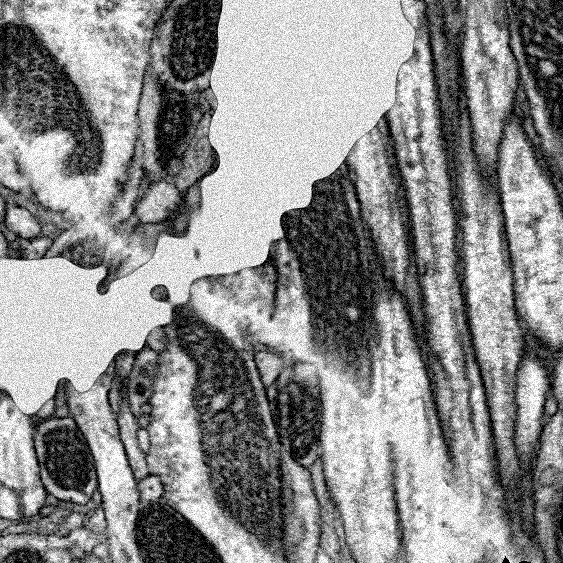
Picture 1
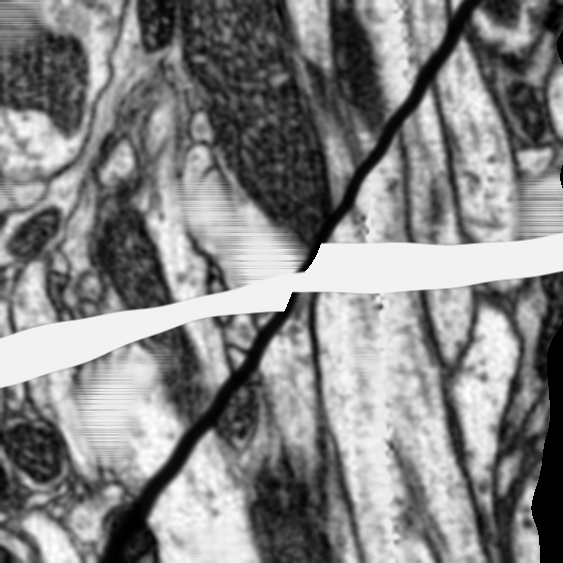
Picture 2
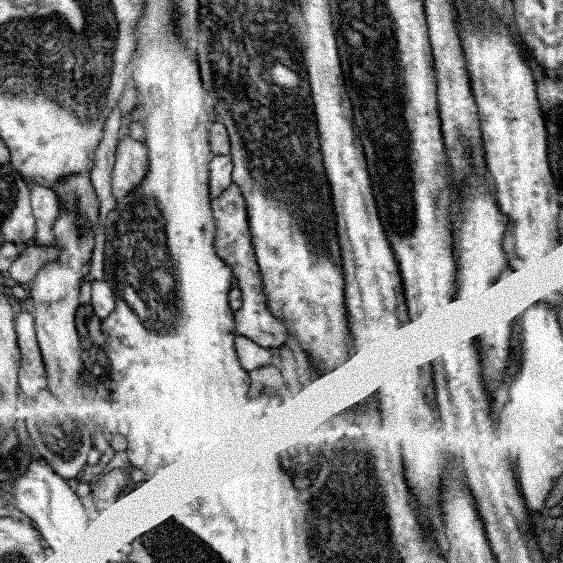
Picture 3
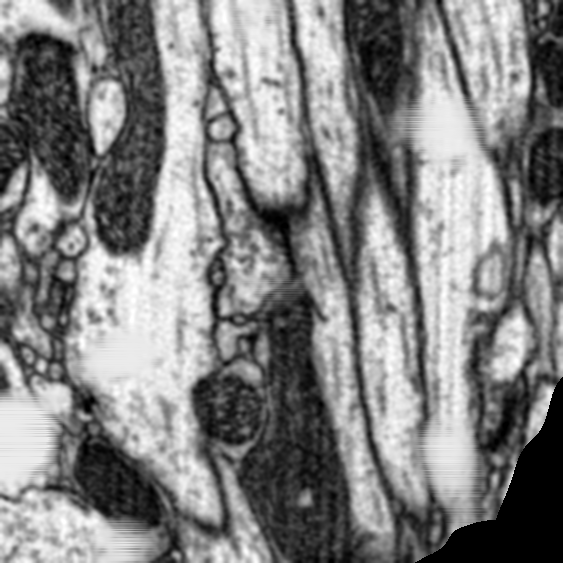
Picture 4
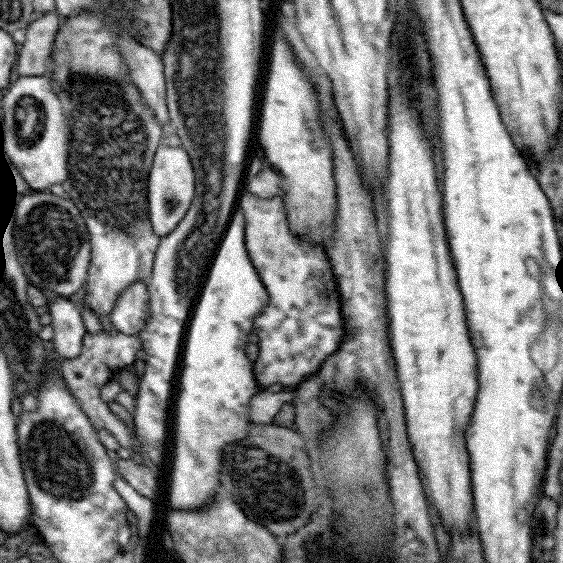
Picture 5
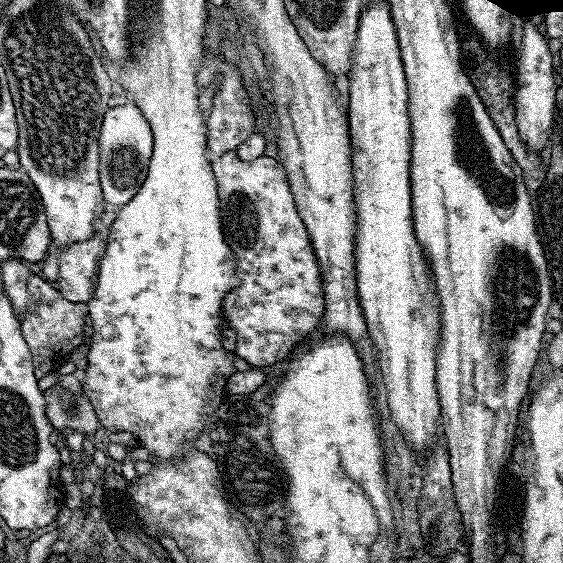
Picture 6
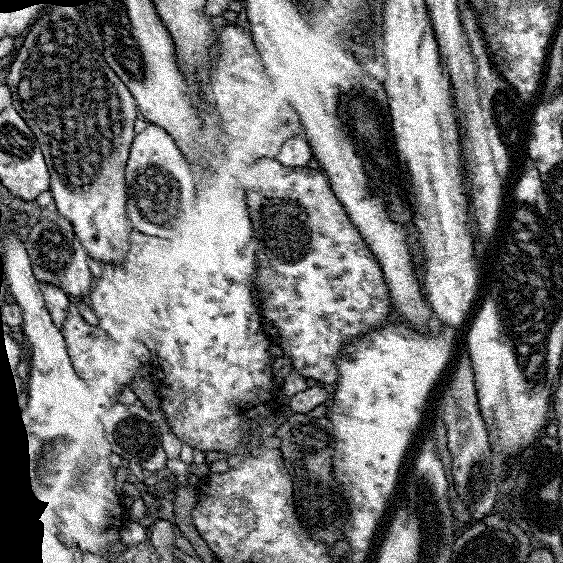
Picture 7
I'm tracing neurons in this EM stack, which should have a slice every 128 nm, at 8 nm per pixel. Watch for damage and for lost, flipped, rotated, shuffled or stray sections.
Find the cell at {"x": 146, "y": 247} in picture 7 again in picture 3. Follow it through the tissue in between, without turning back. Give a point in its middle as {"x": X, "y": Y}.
{"x": 102, "y": 297}

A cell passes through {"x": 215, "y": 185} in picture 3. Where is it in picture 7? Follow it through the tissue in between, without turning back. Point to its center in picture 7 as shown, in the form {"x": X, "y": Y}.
{"x": 297, "y": 151}

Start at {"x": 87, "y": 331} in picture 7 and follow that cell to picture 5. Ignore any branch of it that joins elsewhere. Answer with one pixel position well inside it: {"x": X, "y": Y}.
{"x": 104, "y": 354}

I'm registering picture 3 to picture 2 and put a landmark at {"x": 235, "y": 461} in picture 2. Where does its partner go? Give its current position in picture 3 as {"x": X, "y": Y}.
{"x": 304, "y": 489}

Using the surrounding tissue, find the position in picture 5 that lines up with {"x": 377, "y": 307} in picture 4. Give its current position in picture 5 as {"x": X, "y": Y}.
{"x": 428, "y": 373}

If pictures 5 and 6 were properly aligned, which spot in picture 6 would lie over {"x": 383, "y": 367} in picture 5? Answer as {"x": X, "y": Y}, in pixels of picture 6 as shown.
{"x": 358, "y": 343}

